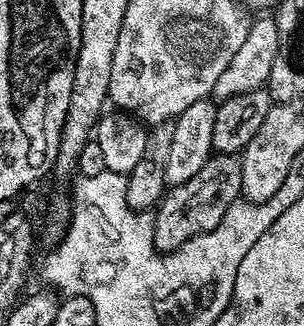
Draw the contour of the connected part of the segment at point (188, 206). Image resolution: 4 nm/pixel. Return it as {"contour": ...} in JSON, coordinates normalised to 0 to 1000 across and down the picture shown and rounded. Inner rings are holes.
{"contour":[[[704,469],[602,564],[546,580],[543,604],[510,635],[503,669],[503,764],[533,779],[586,767],[615,736],[694,712],[747,663],[747,638],[796,604],[793,488],[773,472]]]}

